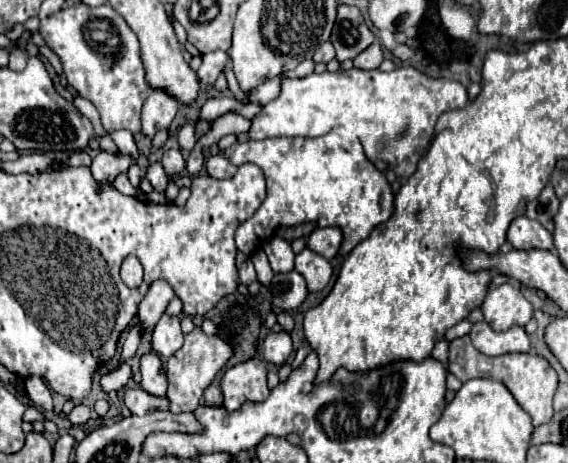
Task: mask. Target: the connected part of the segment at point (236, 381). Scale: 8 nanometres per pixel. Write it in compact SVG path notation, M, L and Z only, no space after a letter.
M259 358L229 368L221 380L225 410L235 412L245 402L263 402L269 396L267 366Z

